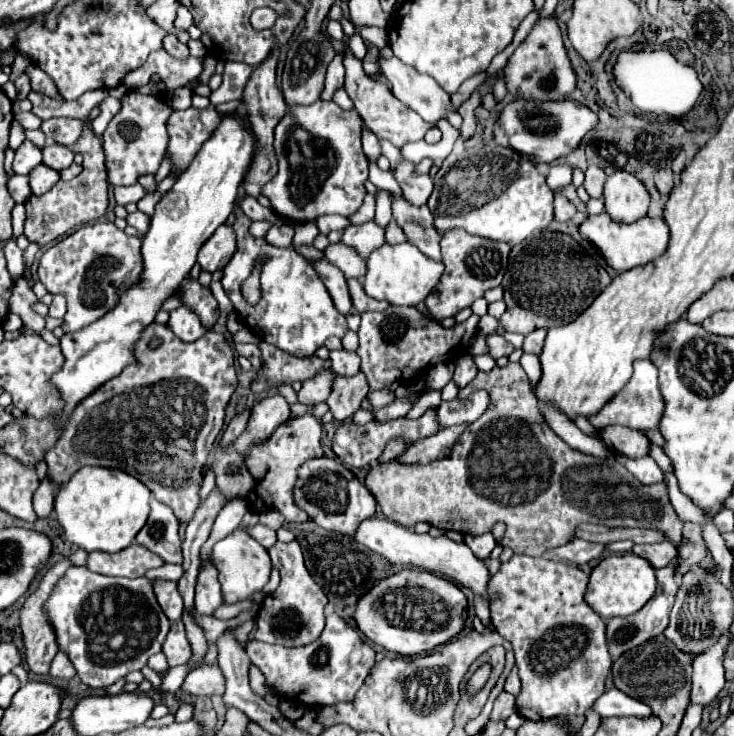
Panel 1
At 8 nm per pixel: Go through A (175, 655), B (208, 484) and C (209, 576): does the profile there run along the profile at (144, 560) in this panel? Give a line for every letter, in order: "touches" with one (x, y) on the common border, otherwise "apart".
A: apart
B: apart
C: apart

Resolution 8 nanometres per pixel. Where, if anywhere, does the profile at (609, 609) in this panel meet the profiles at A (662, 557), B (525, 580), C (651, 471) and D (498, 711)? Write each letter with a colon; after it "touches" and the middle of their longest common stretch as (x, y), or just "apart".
A: touches (644, 558)
B: touches (589, 605)
C: apart
D: apart

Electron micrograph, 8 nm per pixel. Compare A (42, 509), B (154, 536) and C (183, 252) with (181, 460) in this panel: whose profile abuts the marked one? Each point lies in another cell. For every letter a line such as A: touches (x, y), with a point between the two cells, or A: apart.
A: touches (52, 482)
B: touches (169, 507)
C: touches (98, 387)

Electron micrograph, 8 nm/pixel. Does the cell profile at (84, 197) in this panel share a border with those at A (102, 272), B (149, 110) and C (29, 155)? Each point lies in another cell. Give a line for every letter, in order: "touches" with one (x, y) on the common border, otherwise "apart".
A: touches (73, 230)
B: touches (104, 161)
C: apart

